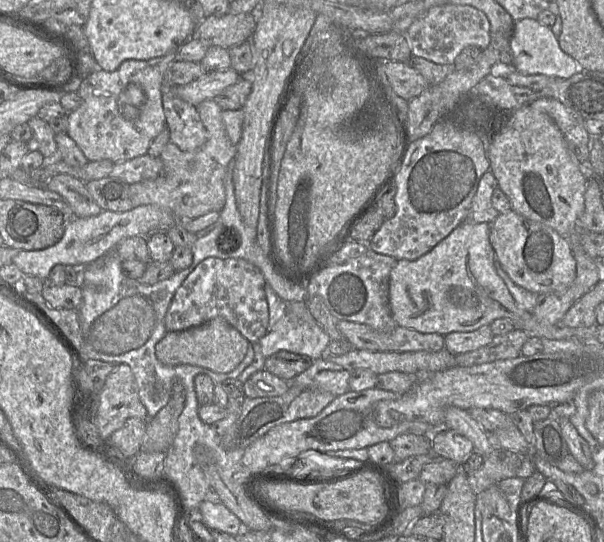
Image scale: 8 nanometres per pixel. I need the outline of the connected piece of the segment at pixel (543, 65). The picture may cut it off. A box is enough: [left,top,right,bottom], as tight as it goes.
[510,18,583,79]

